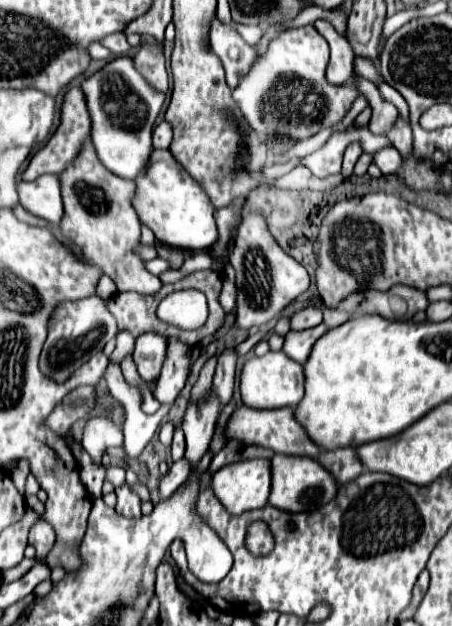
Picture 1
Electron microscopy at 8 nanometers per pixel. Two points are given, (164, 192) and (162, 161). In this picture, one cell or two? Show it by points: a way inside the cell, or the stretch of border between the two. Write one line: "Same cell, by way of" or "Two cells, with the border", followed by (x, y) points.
Same cell, by way of (158, 177)

